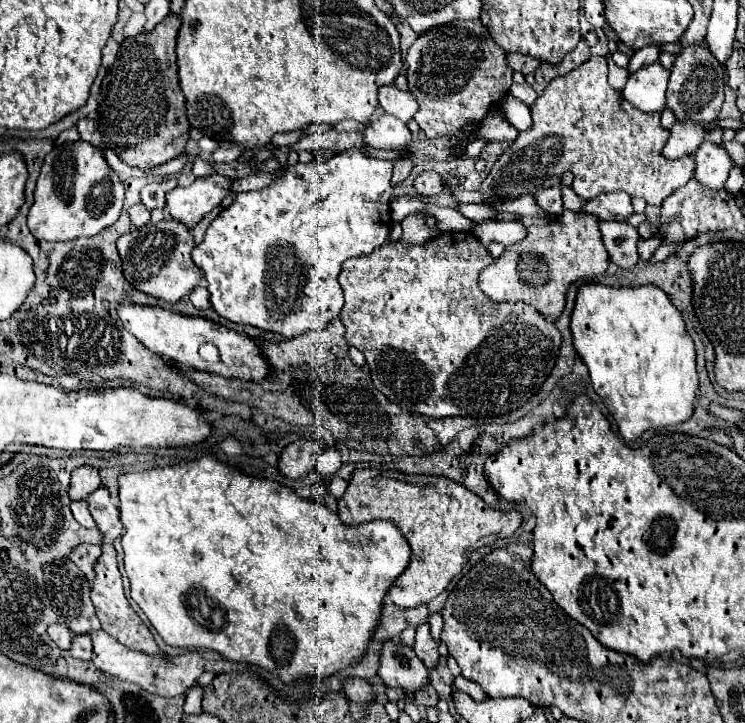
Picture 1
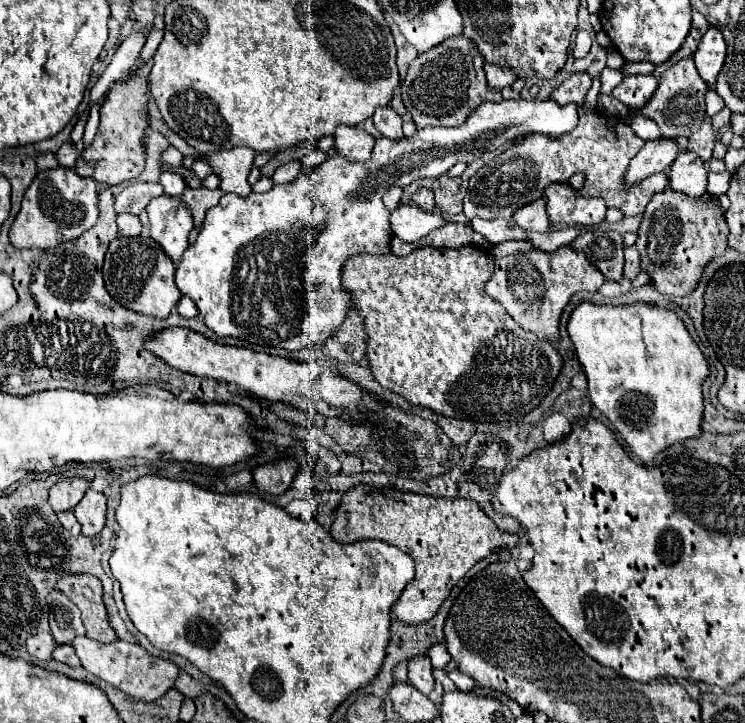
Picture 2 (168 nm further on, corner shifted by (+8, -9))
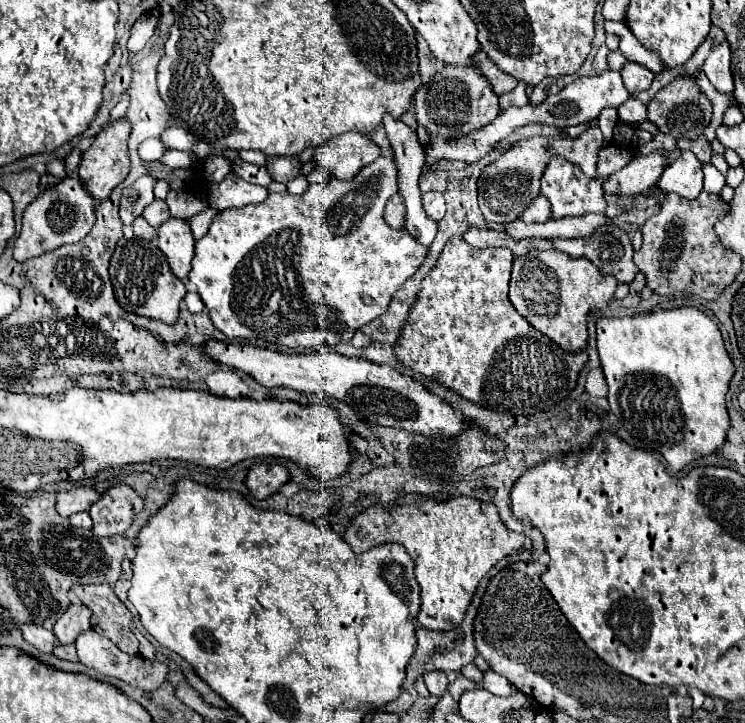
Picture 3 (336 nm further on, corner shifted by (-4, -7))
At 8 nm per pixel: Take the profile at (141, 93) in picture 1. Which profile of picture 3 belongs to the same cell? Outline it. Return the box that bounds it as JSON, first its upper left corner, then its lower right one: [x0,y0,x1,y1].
[80,118,132,200]

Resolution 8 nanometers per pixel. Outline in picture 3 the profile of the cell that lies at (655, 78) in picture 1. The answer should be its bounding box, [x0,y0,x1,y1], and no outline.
[622,62,654,94]

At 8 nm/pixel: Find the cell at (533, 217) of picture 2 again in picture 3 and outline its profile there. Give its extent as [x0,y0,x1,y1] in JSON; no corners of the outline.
[522,196,552,222]

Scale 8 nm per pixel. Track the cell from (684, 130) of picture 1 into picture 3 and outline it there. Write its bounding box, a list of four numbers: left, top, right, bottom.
[604,150,670,196]

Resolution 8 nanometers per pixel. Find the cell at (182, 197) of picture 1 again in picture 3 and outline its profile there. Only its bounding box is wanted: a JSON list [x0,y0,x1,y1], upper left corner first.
[158,218,194,280]

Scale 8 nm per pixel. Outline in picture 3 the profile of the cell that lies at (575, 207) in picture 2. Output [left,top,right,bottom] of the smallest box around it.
[542,158,606,218]

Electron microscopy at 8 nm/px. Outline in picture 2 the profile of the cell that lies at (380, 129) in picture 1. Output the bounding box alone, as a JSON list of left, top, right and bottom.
[334,126,376,162]

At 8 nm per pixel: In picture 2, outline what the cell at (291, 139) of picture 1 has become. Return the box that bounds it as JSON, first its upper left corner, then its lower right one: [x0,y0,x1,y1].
[196,148,254,196]

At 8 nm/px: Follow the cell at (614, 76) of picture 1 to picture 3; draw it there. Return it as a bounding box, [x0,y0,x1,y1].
[648,76,712,140]

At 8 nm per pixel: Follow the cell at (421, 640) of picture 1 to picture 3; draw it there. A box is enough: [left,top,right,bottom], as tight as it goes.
[424,670,448,696]

